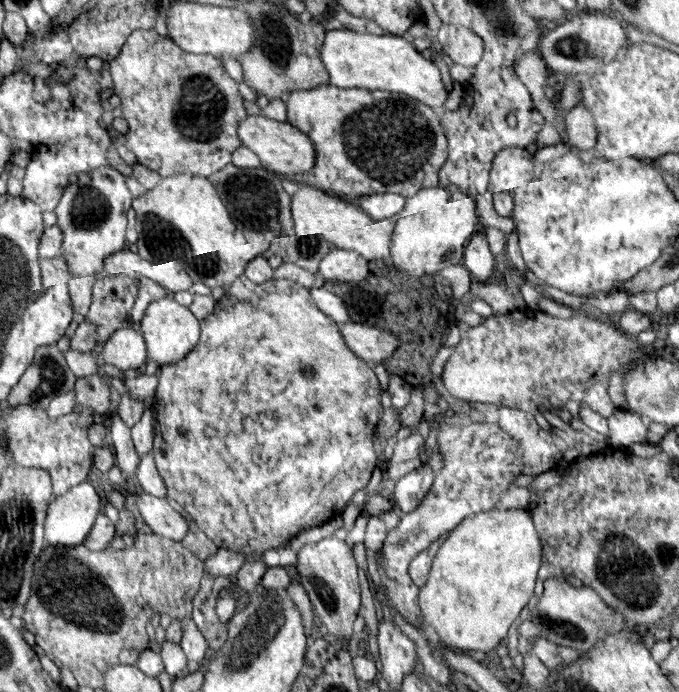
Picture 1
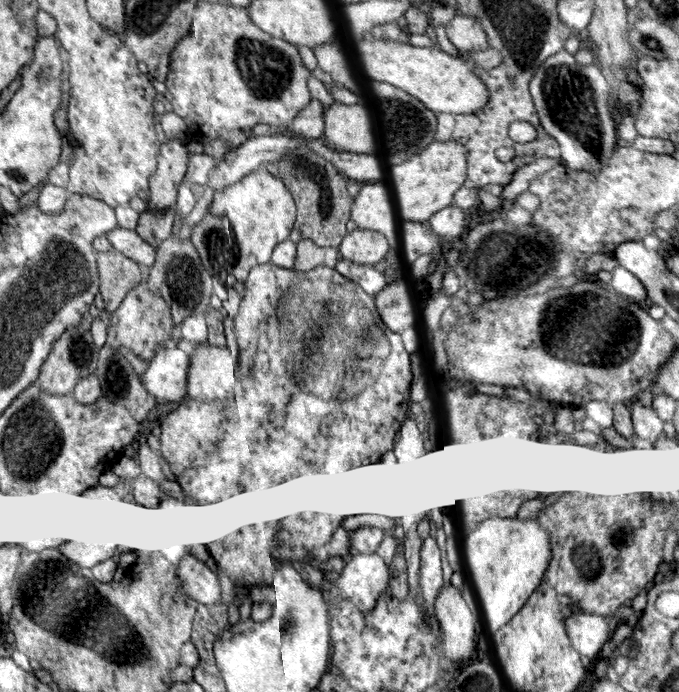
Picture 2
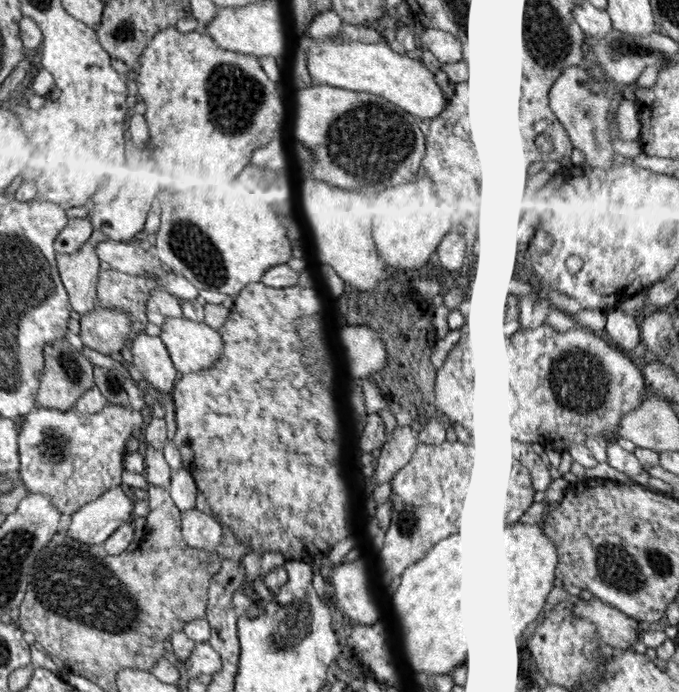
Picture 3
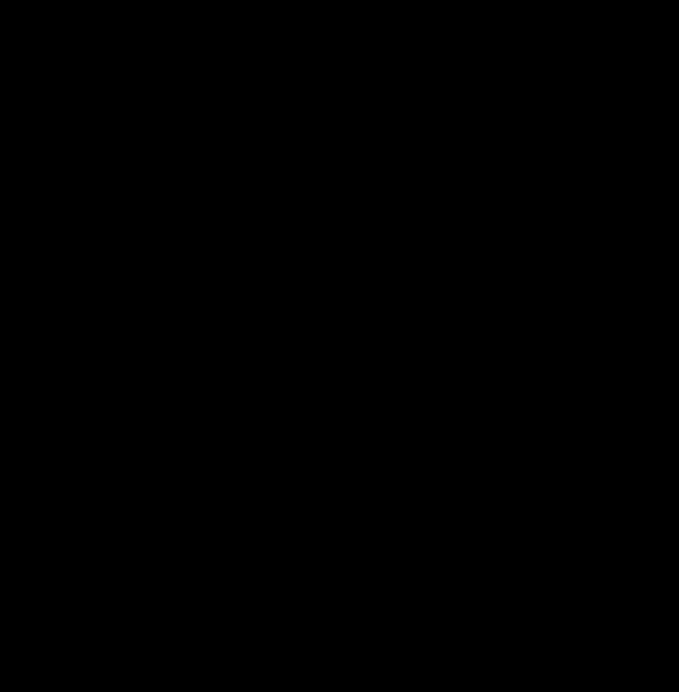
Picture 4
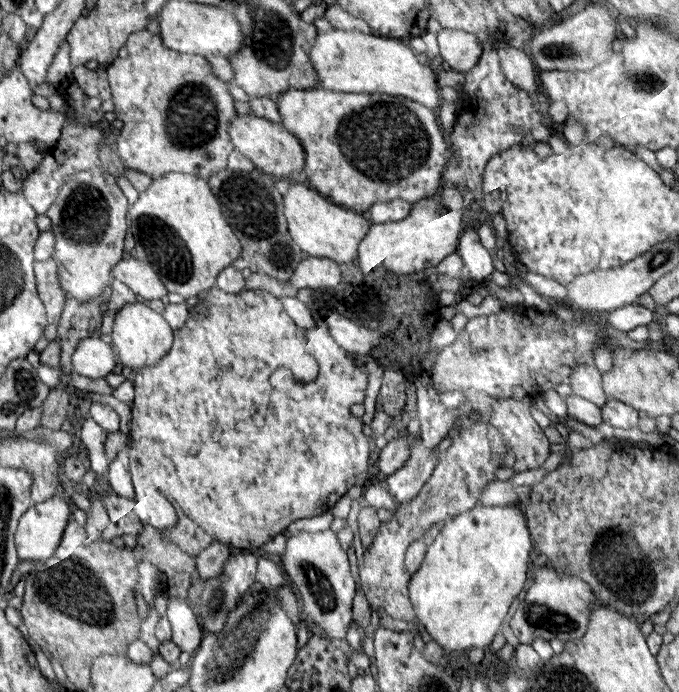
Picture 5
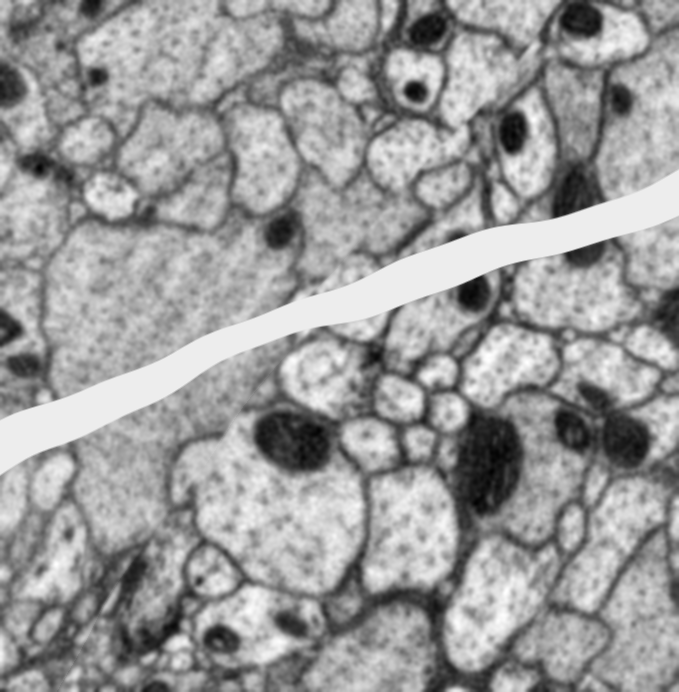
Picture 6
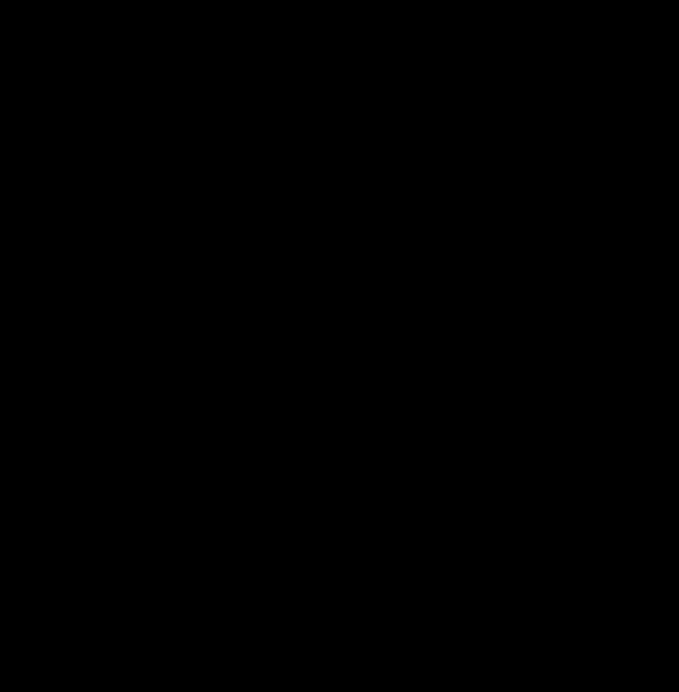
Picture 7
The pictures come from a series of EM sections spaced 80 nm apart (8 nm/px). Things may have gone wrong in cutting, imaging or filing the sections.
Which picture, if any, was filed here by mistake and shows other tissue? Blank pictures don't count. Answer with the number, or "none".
6

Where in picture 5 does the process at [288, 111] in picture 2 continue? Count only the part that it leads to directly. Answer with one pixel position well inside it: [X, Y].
[175, 115]

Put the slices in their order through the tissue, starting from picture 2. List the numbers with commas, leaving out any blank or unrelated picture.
2, 3, 1, 5

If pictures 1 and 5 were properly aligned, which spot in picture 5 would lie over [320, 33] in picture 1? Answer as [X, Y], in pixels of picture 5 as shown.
[322, 38]

